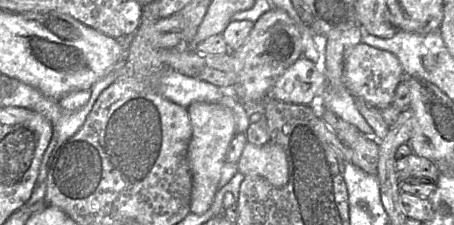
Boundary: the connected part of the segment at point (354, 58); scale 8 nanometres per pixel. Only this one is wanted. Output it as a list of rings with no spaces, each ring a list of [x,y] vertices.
[[[360,42],[345,54],[343,71],[345,87],[354,97],[363,99],[378,110],[392,105],[395,91],[404,77],[400,61],[391,52]]]

